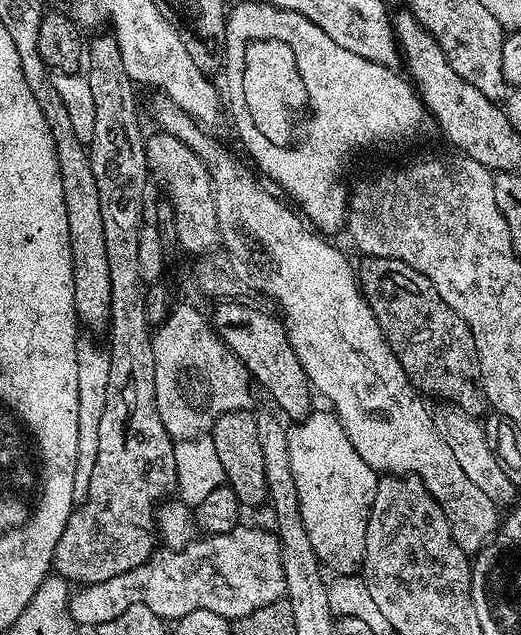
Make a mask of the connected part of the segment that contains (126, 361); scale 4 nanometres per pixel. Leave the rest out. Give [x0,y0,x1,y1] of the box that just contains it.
[52,31,176,586]

